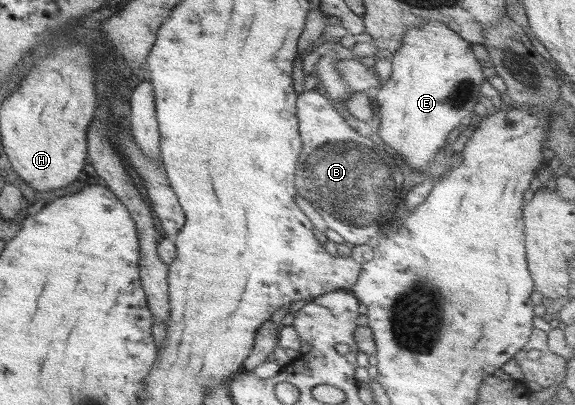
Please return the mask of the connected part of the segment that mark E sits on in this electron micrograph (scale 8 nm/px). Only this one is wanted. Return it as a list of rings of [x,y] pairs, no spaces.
[[[419,23],[419,26],[407,30],[401,38],[401,47],[390,57],[391,74],[387,81],[371,92],[379,117],[379,126],[374,134],[419,174],[429,168],[435,153],[448,144],[448,133],[468,122],[473,113],[479,98],[479,85],[485,80],[485,75],[471,47],[470,43],[439,23]]]

